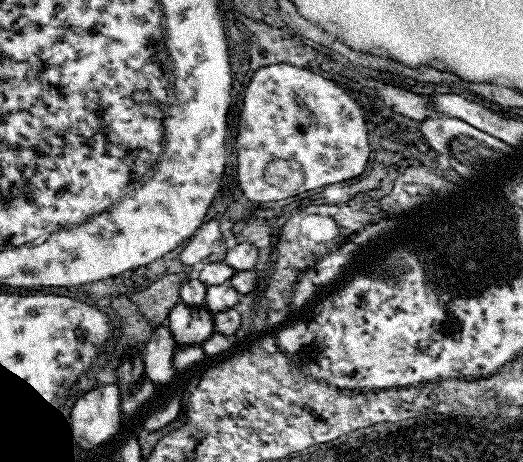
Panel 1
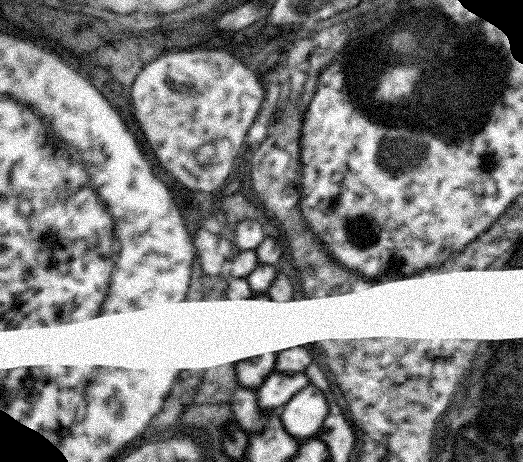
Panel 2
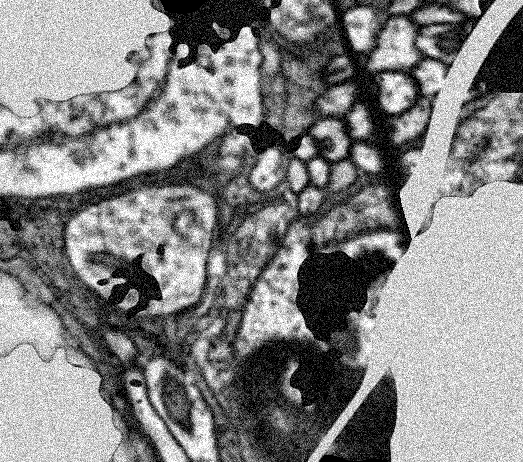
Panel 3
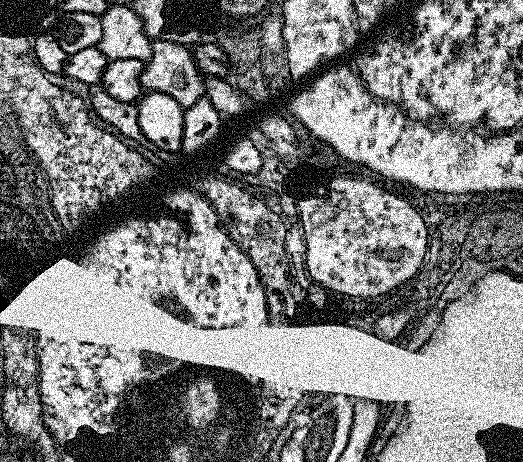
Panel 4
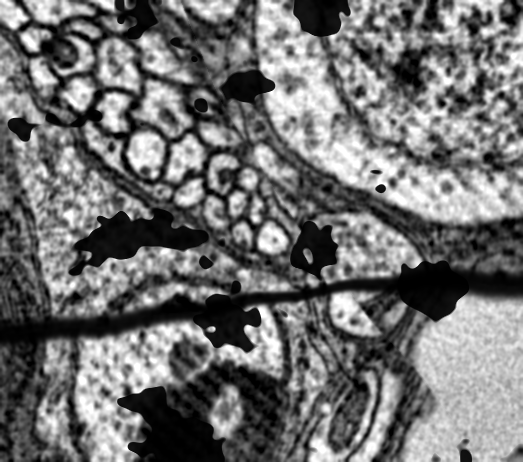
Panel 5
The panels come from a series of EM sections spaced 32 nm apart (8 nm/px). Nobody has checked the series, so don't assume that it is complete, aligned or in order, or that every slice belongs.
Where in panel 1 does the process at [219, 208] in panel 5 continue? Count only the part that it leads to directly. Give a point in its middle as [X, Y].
[226, 323]

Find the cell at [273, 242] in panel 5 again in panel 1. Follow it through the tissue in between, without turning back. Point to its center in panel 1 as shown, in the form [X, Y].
[244, 256]

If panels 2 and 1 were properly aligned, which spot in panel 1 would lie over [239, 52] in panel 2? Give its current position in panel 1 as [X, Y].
[371, 125]

